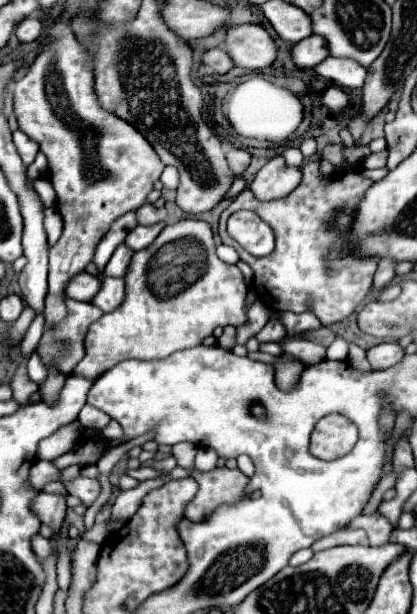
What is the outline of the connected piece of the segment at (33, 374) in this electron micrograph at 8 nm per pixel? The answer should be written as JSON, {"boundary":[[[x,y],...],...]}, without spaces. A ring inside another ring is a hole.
{"boundary":[[[36,350],[32,353],[28,363],[27,370],[29,377],[38,385],[42,384],[48,376],[48,371],[45,365],[41,362]]]}

